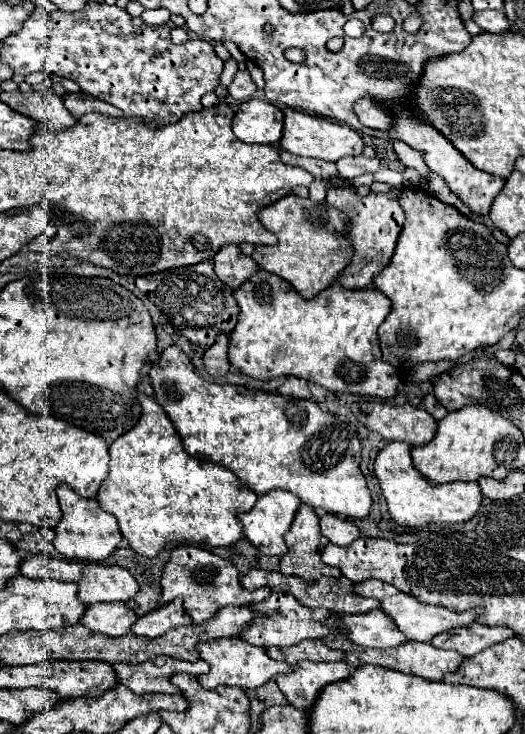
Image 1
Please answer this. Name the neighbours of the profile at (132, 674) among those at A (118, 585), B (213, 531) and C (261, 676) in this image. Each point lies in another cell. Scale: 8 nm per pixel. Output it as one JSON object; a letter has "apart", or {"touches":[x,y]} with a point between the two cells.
{"A":"apart","B":"apart","C":{"touches":[208,664]}}

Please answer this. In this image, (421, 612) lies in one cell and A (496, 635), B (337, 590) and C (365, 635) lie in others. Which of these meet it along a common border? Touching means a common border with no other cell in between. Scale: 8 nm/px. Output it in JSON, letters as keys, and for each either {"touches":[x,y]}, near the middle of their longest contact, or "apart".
{"A":{"touches":[451,630]},"B":{"touches":[366,596]},"C":{"touches":[393,624]}}

